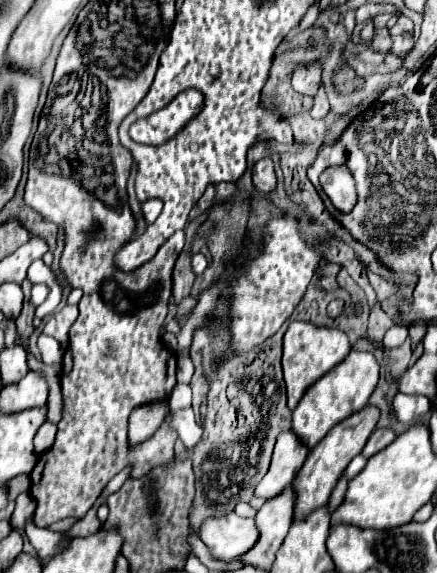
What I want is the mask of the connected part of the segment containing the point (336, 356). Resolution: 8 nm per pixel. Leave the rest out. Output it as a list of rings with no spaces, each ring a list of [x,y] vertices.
[[[292,321],[288,325],[282,347],[284,347],[282,349],[282,371],[284,371],[284,383],[286,383],[290,409],[296,409],[304,391],[314,381],[318,381],[322,375],[326,375],[332,367],[336,367],[352,349],[344,331],[340,331],[336,327],[316,327],[312,323],[304,323],[304,321]]]

